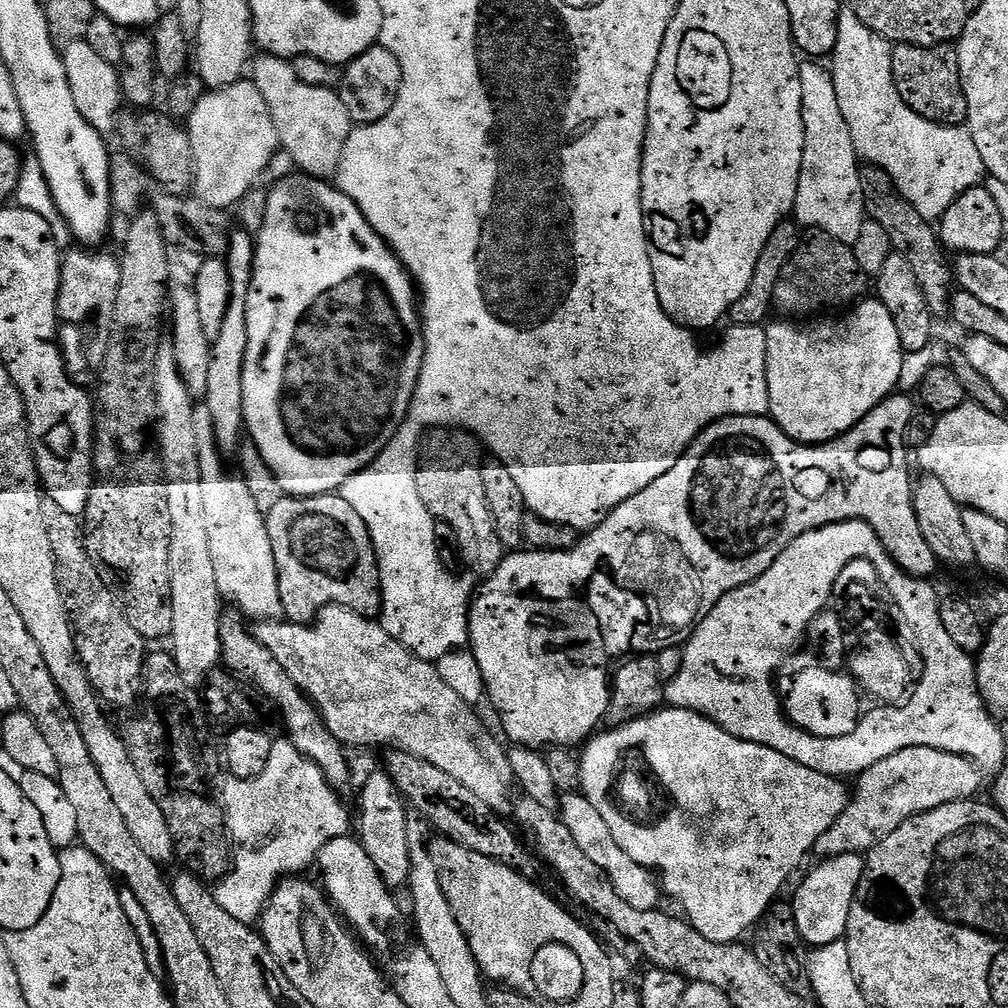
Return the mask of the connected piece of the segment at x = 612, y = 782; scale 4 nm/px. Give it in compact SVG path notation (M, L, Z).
M620 744L616 748L616 760L612 760L612 776L608 776L608 808L620 816L620 820L628 820L632 828L660 828L660 824L668 824L668 816L676 812L676 796L672 796L672 788L664 784L664 776L656 772L656 764L648 760L648 752L644 752L644 744Z

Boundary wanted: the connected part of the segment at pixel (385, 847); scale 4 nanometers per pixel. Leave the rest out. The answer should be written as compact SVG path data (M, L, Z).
M377 770L368 776L364 789L360 792L360 833L358 839L363 844L366 854L370 854L370 862L378 870L378 874L389 889L404 888L408 883L408 875L412 869L410 858L410 842L408 841L408 822L410 812L406 801L401 796L396 784L387 772Z

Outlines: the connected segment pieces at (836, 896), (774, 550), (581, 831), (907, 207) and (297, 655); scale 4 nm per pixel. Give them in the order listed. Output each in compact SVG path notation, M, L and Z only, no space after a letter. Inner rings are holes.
M861 853L842 854L841 856L830 856L819 861L820 865L805 878L800 884L800 889L796 892L794 907L796 909L796 921L800 937L805 945L813 949L824 948L827 944L832 944L836 940L845 939L848 931L848 919L850 918L850 906L856 897L856 887L860 885L860 880L864 876L865 857Z
M893 394L887 400L881 400L870 414L866 414L855 426L835 440L827 444L802 444L784 433L775 420L768 416L726 416L713 420L692 445L662 474L662 478L654 478L646 490L638 490L626 502L617 506L602 523L594 529L585 531L577 539L576 545L565 552L541 552L539 550L512 550L505 555L503 562L494 570L492 576L479 585L478 591L472 597L468 614L468 638L470 650L474 658L478 658L478 666L482 670L484 691L487 699L492 699L496 712L500 715L500 724L506 735L516 746L547 750L549 748L575 749L575 744L583 745L605 723L608 715L608 703L612 697L610 691L610 668L608 672L608 644L604 641L604 632L600 629L600 616L612 616L616 608L628 607L625 612L616 616L616 640L625 644L636 654L655 654L663 648L675 648L687 641L691 631L718 606L718 602L726 594L754 582L802 534L812 532L827 524L837 524L847 520L865 520L878 534L892 561L899 565L904 572L917 578L931 577L931 572L938 568L938 561L934 550L922 538L922 530L918 526L918 518L914 510L912 494L914 491L914 476L908 473L908 448L904 445L904 435L912 424L912 400L908 396Z
M583 794L565 795L562 800L562 808L563 804L562 819L570 830L570 834L574 834L574 842L578 842L578 846L582 846L582 851L590 857L590 862L594 862L594 866L598 866L608 875L608 880L614 886L614 890L618 890L620 897L625 902L630 902L630 906L634 906L634 910L656 908L659 905L660 896L662 897L662 888L657 877L649 869L634 862L634 858L630 858L630 854L626 854L626 850L622 850L622 846L618 846L618 842L614 842L614 838L610 834L610 826L606 826L602 814L598 814L598 810L594 810L592 803Z
M864 166L860 169L860 181L864 191L864 210L867 219L878 222L886 230L893 249L902 253L914 266L914 278L922 286L922 294L928 307L932 309L933 317L947 317L950 312L952 294L954 291L954 268L946 255L946 249L940 243L937 229L929 220L922 218L918 210L896 189L896 183L886 174L886 170ZM945 256L945 257L944 257Z
M330 604L326 608L321 608L315 621L310 624L294 624L281 622L277 619L260 622L255 626L257 628L254 628L254 634L258 638L258 642L262 642L262 646L266 646L266 650L270 650L270 654L274 654L278 666L282 666L286 670L286 674L290 674L293 682L315 704L316 709L320 711L320 719L324 721L325 726L330 730L330 734L334 734L334 738L338 738L341 744L345 746L353 744L356 748L372 748L375 744L384 744L383 746L388 748L406 750L410 754L438 766L438 770L446 770L446 774L450 774L450 778L458 778L458 782L462 782L462 786L466 786L466 790L470 790L478 798L482 798L482 802L486 802L486 806L490 806L495 812L503 813L505 811L504 807L507 806L508 799L510 799L509 804L513 799L512 786L514 788L508 748L505 745L500 745L488 733L488 728L480 721L479 714L468 705L471 703L465 697L459 696L454 690L450 690L450 686L446 686L446 682L438 674L435 663L418 658L413 652L406 650L406 646L402 646L394 638L390 638L390 634L386 634L386 630L375 619L360 616L354 610L344 608L340 604Z

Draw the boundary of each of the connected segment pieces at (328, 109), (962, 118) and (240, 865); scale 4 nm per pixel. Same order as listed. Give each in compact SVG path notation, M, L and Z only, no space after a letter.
M267 54L258 56L251 65L250 79L258 86L262 98L266 98L270 118L274 118L274 126L280 139L279 147L288 151L289 158L300 167L297 169L301 173L317 178L327 177L327 172L329 175L335 169L340 149L343 148L348 133L354 128L339 95L332 88L306 86L306 82L302 82L294 74L287 59Z
M897 43L892 49L892 80L896 83L896 89L904 103L909 104L919 116L949 126L960 126L967 121L968 103L966 102L966 94L962 90L962 78L960 77L958 54L955 47L923 48L917 44Z
M287 738L273 739L270 762L258 778L243 780L229 775L220 784L219 803L222 805L224 823L228 825L232 869L215 885L216 901L226 914L238 918L238 922L252 926L264 915L264 908L274 894L277 884L285 878L304 874L308 867L320 859L320 851L339 836L349 835L348 812L340 801L341 793L331 788L314 762L310 762Z

